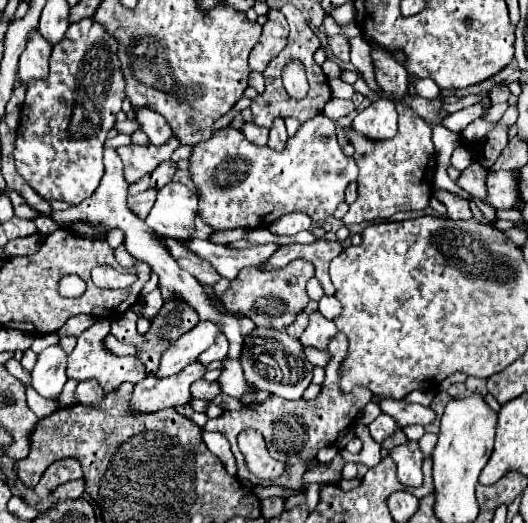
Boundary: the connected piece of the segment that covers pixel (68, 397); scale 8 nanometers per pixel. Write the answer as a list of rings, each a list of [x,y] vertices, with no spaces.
[[[68,379],[62,394],[58,396],[58,402],[60,402],[60,408],[66,408],[66,406],[74,406],[78,400],[74,398],[74,388],[76,388],[78,382],[74,382],[72,379]]]

